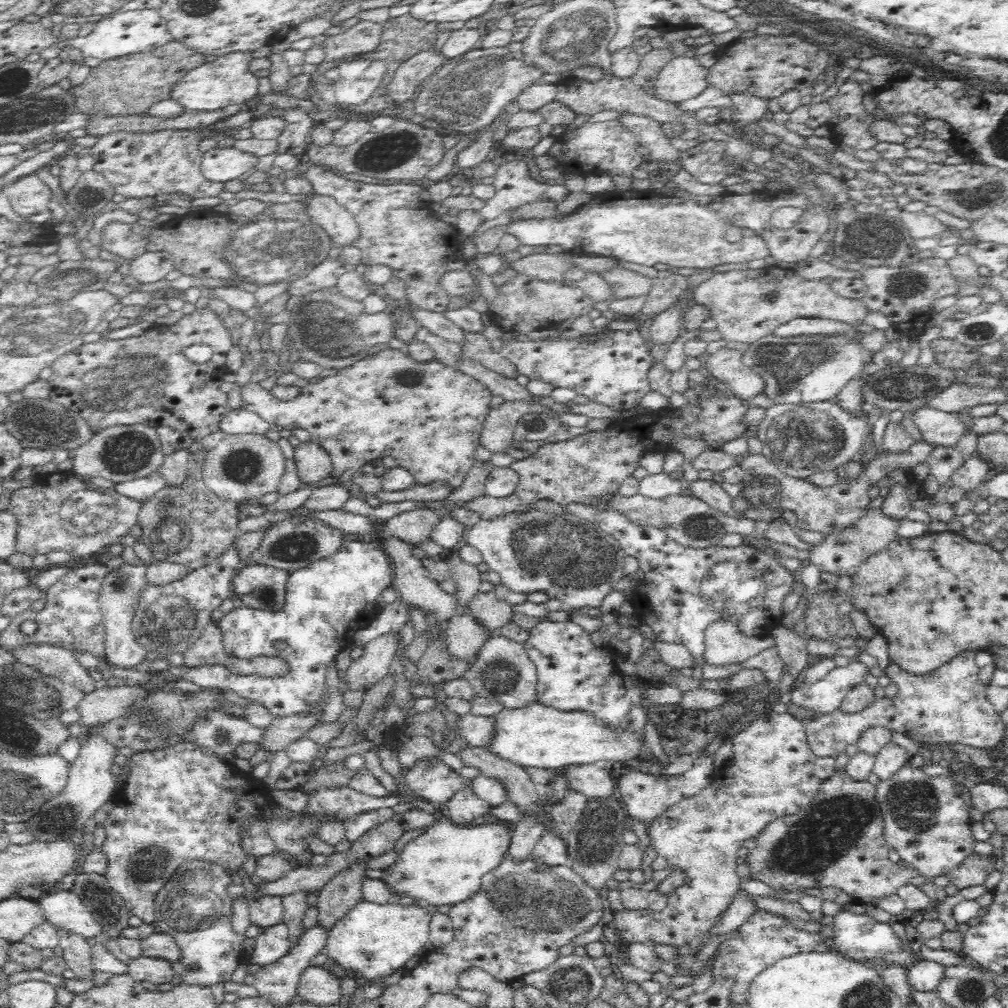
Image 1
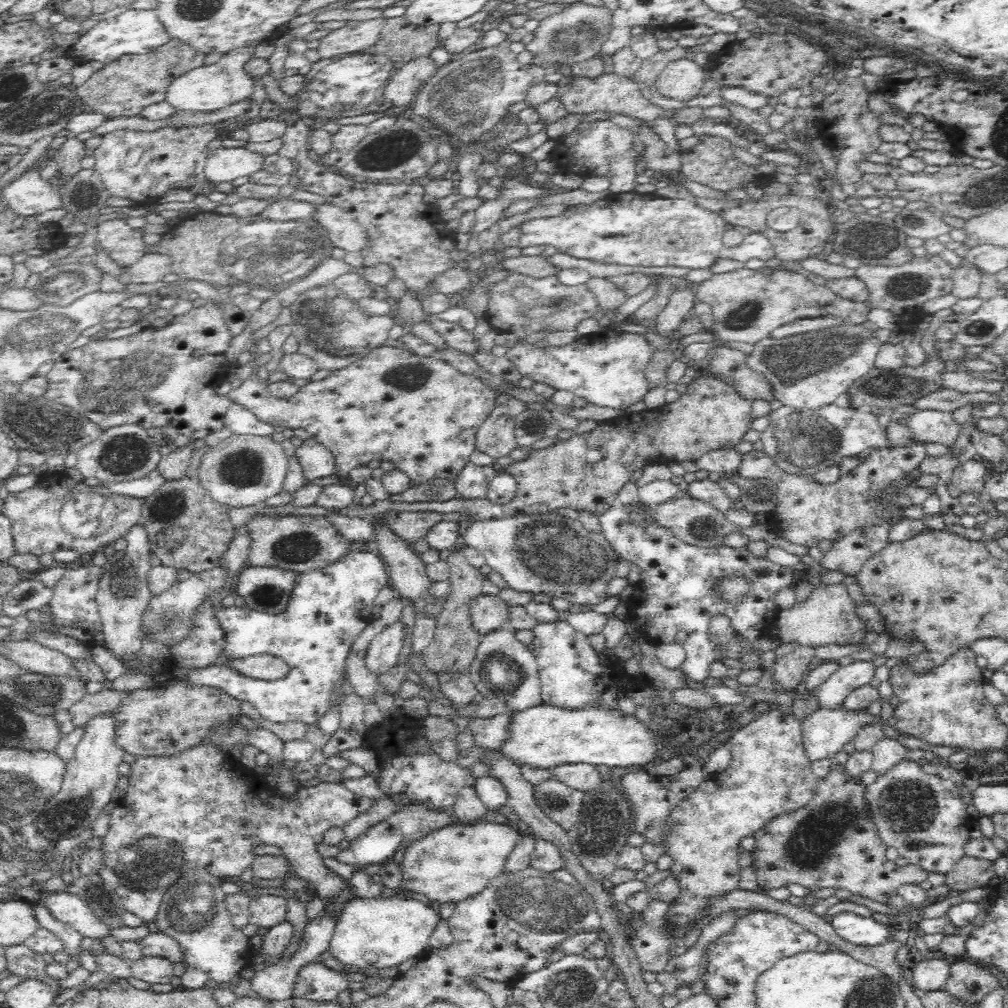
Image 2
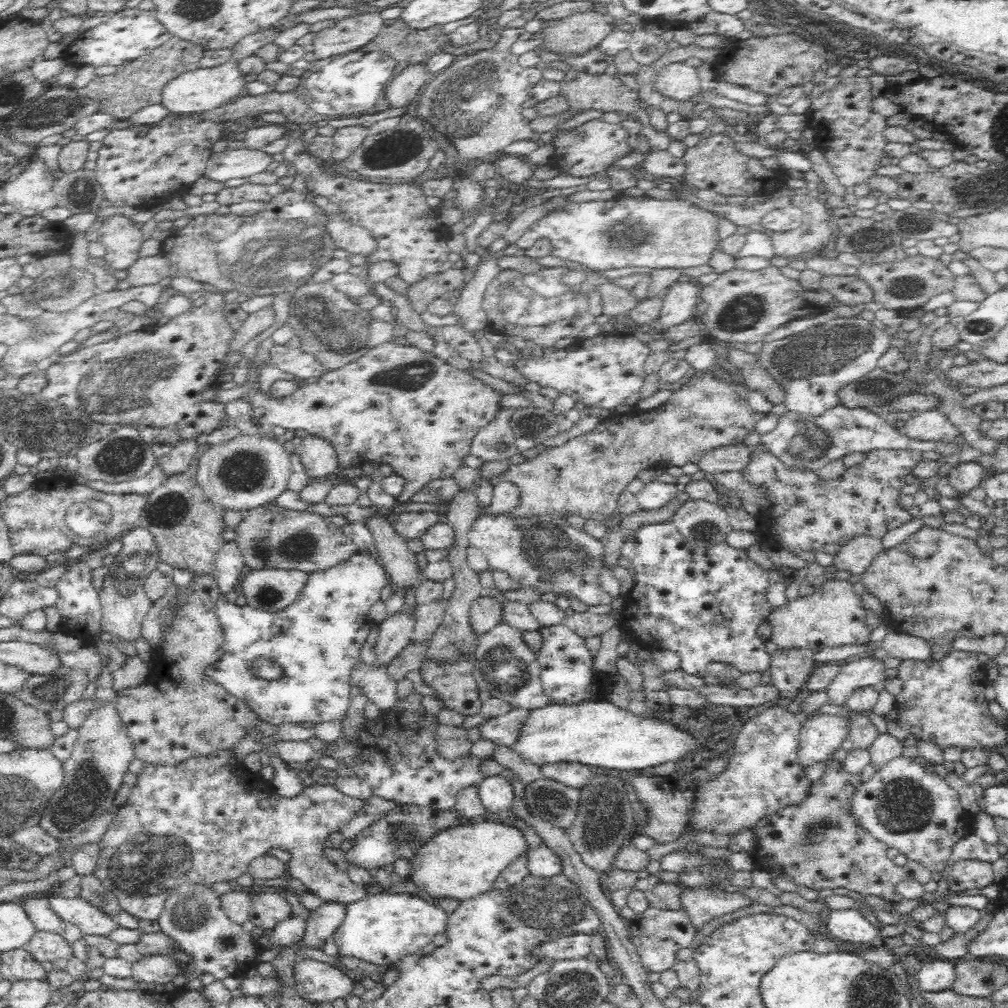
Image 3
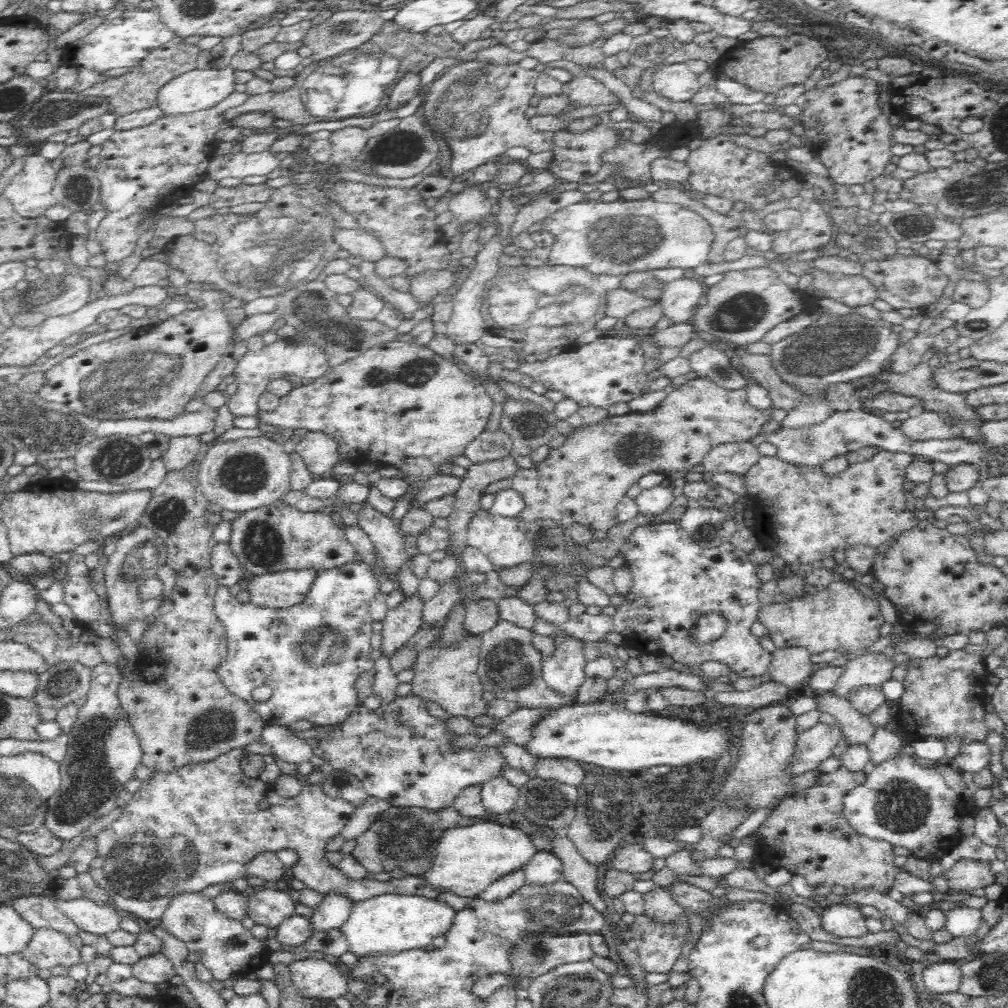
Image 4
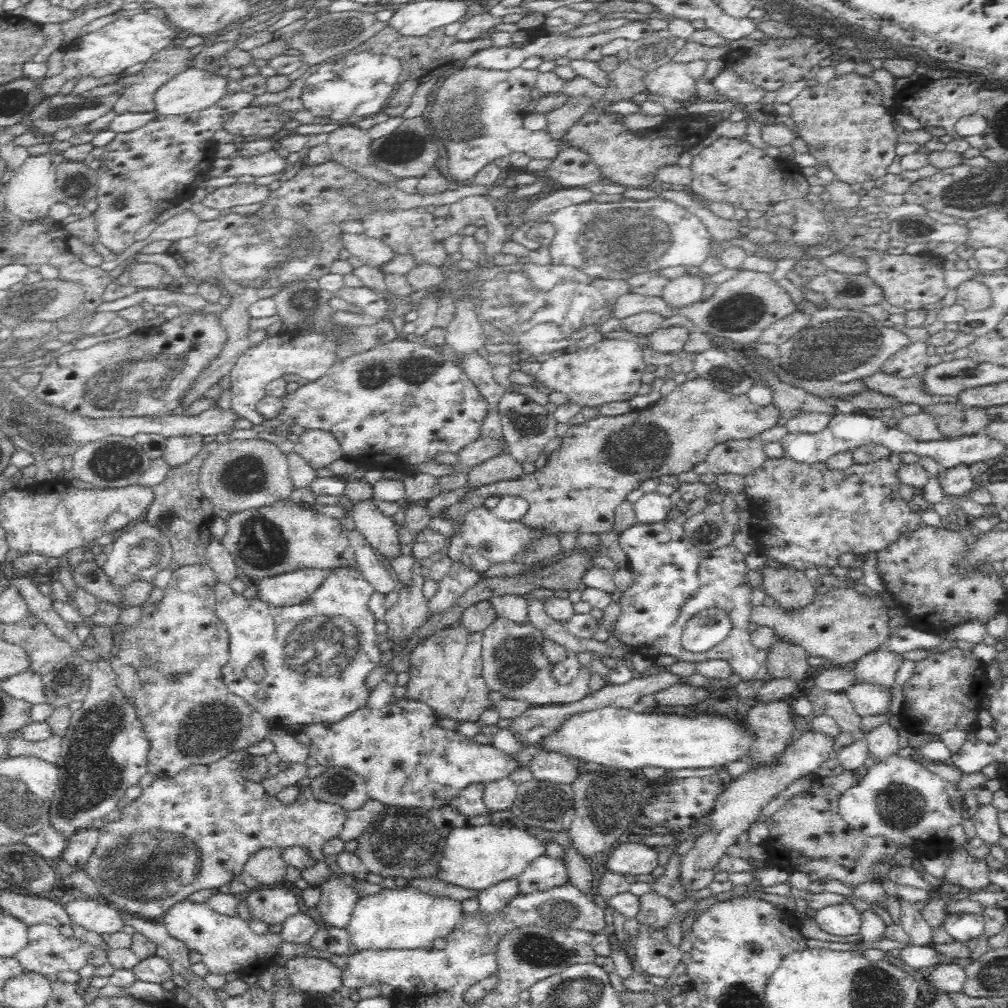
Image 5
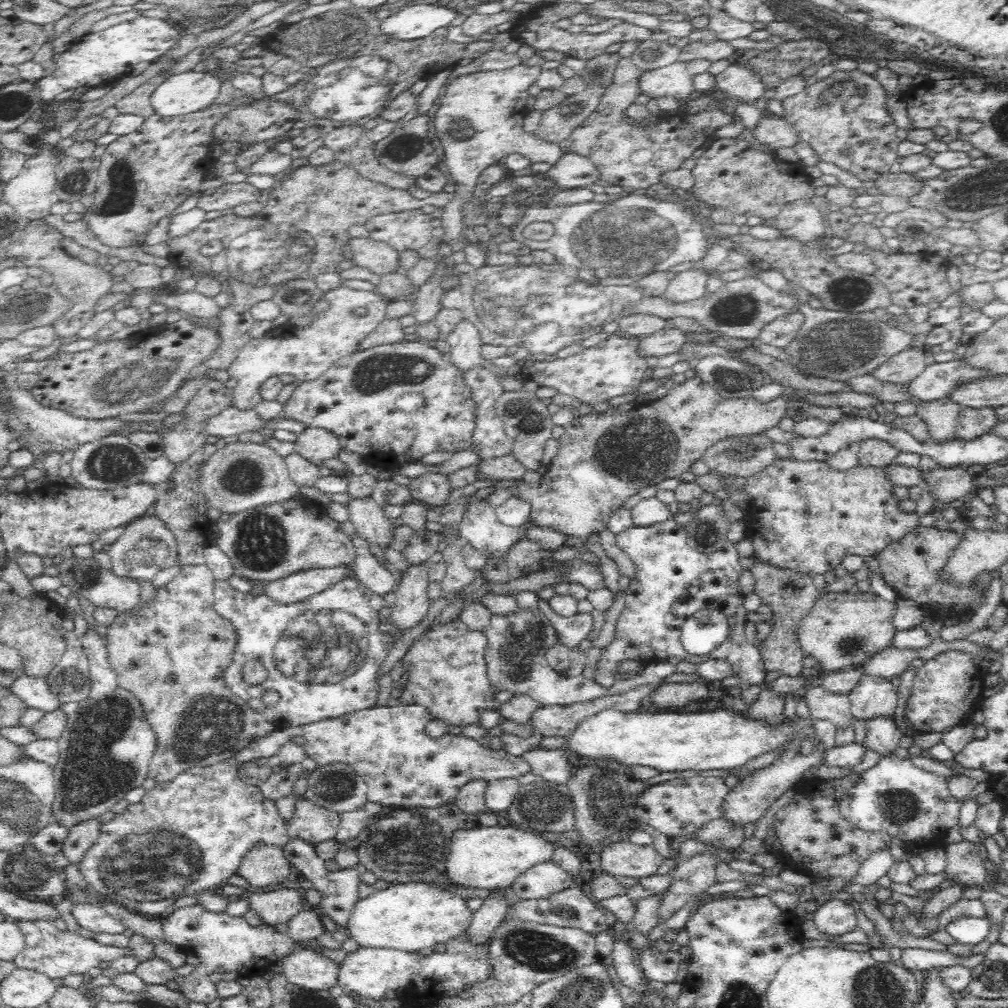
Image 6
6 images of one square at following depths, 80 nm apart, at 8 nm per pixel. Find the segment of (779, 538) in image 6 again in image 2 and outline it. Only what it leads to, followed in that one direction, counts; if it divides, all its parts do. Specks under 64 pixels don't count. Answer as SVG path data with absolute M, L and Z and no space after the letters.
M912 443L908 444L906 446L895 446L895 448L892 448L892 446L889 446L888 448L883 449L874 449L870 456L865 458L863 461L859 462L859 465L855 468L855 470L852 470L849 474L841 474L840 478L838 478L837 482L834 482L830 485L820 485L816 483L816 480L813 478L812 475L808 474L806 476L796 476L792 474L787 474L784 472L784 470L781 470L780 467L774 462L774 459L772 457L768 456L764 450L754 450L752 449L750 452L744 453L742 456L742 463L740 464L739 470L737 471L739 474L739 477L746 478L746 479L768 479L774 482L774 486L776 486L777 490L777 504L774 510L771 513L771 518L768 518L767 523L772 526L773 529L775 529L776 532L781 532L782 536L784 537L784 540L787 540L788 542L792 542L792 544L798 544L798 546L817 546L818 542L822 542L822 540L840 540L842 535L848 534L850 531L856 530L857 527L860 527L862 525L870 525L872 523L880 523L880 522L890 522L892 525L896 524L897 522L900 522L900 520L904 519L904 513L900 511L899 513L892 513L892 511L888 511L886 509L886 504L881 504L878 499L880 499L880 493L882 490L886 490L891 488L892 483L904 480L906 477L912 472L916 467L919 466L919 464L927 457L926 453L926 447L924 443Z

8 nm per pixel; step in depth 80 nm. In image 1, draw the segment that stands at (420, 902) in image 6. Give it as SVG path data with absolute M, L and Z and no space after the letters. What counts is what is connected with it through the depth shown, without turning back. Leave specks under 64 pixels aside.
M363 900L329 930L324 951L337 964L355 972L355 977L365 978L366 982L378 980L403 968L404 963L413 956L421 955L420 950L429 941L430 919L430 911L422 903L379 905Z

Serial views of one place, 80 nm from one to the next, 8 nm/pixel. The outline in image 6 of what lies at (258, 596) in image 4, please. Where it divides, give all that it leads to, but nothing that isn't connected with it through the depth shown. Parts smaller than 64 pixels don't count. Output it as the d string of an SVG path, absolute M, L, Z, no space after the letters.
M347 565L300 571L290 574L290 576L286 576L286 578L266 581L265 593L268 597L280 604L297 603L303 599L310 598L313 594L318 594L318 592L324 590L325 587L328 587L330 583L337 582L338 580L345 578L346 575L353 576L352 568Z

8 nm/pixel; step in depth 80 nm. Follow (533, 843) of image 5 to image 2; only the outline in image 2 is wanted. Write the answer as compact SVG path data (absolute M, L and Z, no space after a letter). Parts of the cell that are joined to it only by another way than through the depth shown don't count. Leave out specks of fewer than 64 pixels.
M502 822L446 823L406 846L403 860L398 862L403 875L401 886L424 894L434 906L445 902L456 905L484 890L488 880L504 870L518 835L516 828Z

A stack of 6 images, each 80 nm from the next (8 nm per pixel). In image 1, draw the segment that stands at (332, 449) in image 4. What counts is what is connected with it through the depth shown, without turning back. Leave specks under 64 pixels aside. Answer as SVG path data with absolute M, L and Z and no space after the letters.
M306 441L294 448L298 477L304 486L314 486L319 480L331 477L333 465L328 451L316 441Z

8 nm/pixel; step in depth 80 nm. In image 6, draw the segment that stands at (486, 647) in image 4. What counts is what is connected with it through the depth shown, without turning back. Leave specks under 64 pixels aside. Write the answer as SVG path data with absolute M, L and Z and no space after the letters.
M516 607L511 613L491 616L490 626L483 631L488 639L485 651L487 676L491 688L496 692L510 691L513 695L528 694L543 706L569 706L620 695L643 685L656 685L676 673L674 664L668 661L651 663L641 674L634 674L628 680L618 680L608 688L581 676L563 679L546 661L546 652L556 645L558 637L552 623L540 609Z

